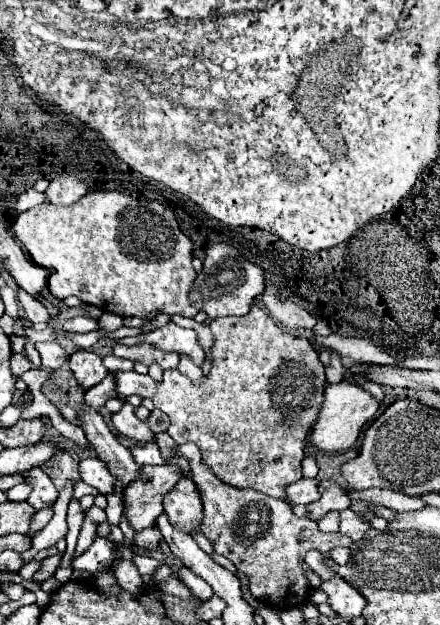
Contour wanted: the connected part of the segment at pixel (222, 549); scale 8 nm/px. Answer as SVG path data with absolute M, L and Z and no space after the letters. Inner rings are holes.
M193 442L175 446L171 456L165 460L169 462L175 456L183 456L189 462L193 482L201 492L205 510L201 530L205 538L213 544L217 554L229 558L249 578L251 594L267 606L289 608L305 602L309 594L309 580L301 568L301 560L305 558L307 550L315 548L321 554L331 554L331 550L337 546L353 544L351 538L339 532L319 532L317 522L309 518L297 518L285 500L265 496L257 490L237 490L229 484L223 484L203 462L203 456Z

